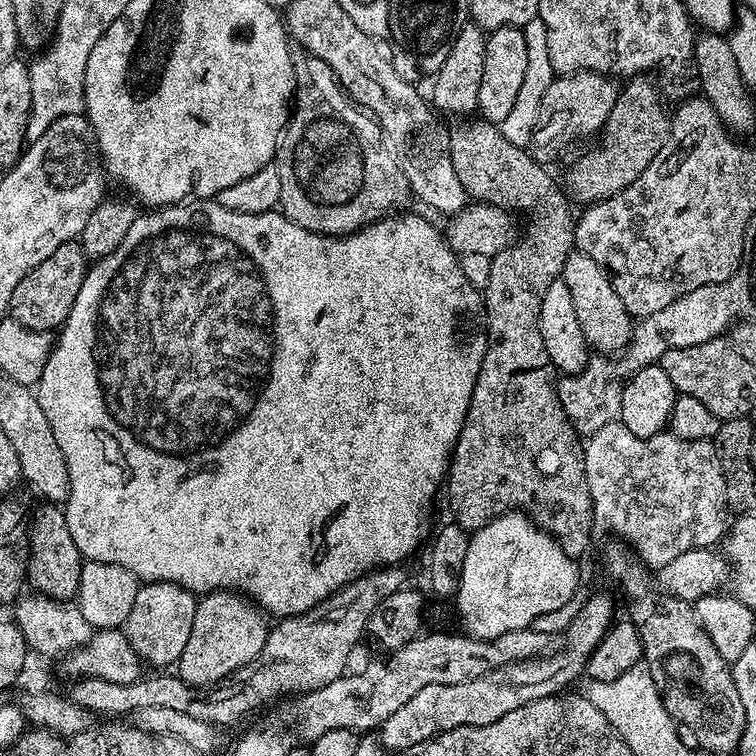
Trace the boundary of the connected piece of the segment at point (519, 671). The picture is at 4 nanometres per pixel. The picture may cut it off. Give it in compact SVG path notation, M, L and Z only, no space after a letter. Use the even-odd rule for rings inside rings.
M589 595L585 605L569 623L566 631L568 645L561 652L553 650L537 656L535 660L519 660L470 682L458 682L454 686L425 686L396 713L390 714L390 718L386 718L386 722L378 729L379 738L392 753L404 754L409 748L443 732L462 726L490 726L490 722L498 722L498 718L510 714L510 710L518 710L518 706L526 706L535 700L563 693L567 684L572 684L579 676L585 675L594 646L602 642L613 623L611 598Z

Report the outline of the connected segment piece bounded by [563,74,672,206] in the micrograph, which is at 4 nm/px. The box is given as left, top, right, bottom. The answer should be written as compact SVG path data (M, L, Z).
M644 74L634 76L621 87L618 102L614 102L614 110L610 110L610 118L599 133L600 145L590 149L585 156L578 157L569 166L563 187L580 206L596 204L626 190L626 186L630 186L630 182L634 182L634 178L638 178L638 174L642 174L642 170L654 162L654 154L662 150L672 130L672 121L670 112L660 105L661 89L648 79L652 78Z

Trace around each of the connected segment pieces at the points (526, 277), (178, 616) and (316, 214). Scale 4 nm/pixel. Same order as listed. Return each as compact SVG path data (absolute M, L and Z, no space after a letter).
M483 118L457 124L460 125L450 132L450 158L458 173L458 182L462 182L469 197L476 202L497 204L499 208L516 214L532 212L535 208L536 213L516 243L492 257L490 282L486 282L482 290L484 316L488 319L488 345L474 382L474 394L470 398L460 437L452 452L452 463L448 465L446 492L448 488L451 519L465 530L475 530L486 526L495 516L513 511L515 506L542 531L550 533L568 556L580 558L592 544L594 529L590 486L584 469L584 444L560 405L556 393L558 373L550 362L550 354L546 354L540 329L542 298L546 290L560 279L562 266L574 251L574 212L568 209L569 197L558 184L556 189L551 174L531 156L531 151L514 146L514 142L500 133L497 125Z
M170 582L141 583L138 594L134 594L134 606L130 609L130 618L126 618L123 631L134 646L145 665L153 664L153 669L164 670L167 664L175 665L179 661L186 641L190 639L190 629L194 626L194 610L197 593Z
M296 46L292 48L292 65L296 75L294 103L290 109L288 125L284 127L284 134L280 137L280 147L277 148L274 157L278 175L282 178L282 198L278 205L279 211L283 212L285 218L290 222L294 222L298 228L305 228L323 236L348 236L352 232L359 232L360 229L372 224L375 220L382 220L385 216L391 216L407 209L404 207L407 206L408 200L413 199L412 191L406 182L406 174L402 174L402 170L398 170L396 159L388 151L387 146L384 145L384 138L380 134L379 124L369 113L349 99L340 83L336 81L336 75L332 73L330 66L326 66L326 62L322 62L322 58L318 58L312 52L307 52L306 49Z

